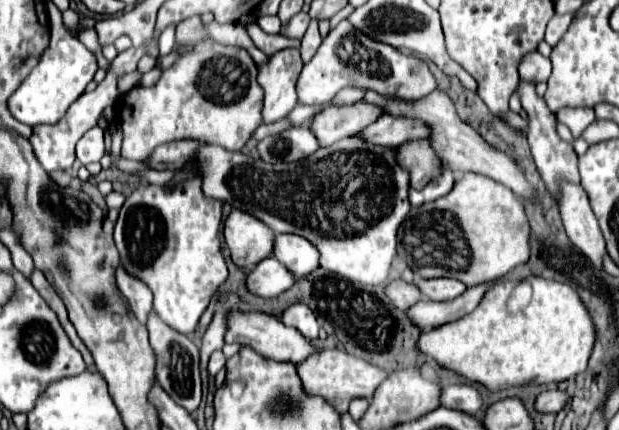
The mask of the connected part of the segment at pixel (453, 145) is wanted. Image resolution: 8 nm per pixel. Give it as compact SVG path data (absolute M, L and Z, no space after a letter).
M368 90L362 98L368 104L380 104L384 108L384 114L390 116L420 116L424 120L424 124L428 124L428 128L432 128L432 136L428 136L430 146L434 148L436 156L440 156L440 160L454 172L476 172L476 174L484 174L500 184L504 184L506 188L510 188L512 192L516 192L522 198L534 198L532 186L526 182L524 174L518 170L518 166L502 152L498 152L496 148L492 148L490 144L486 144L482 140L482 136L478 132L474 132L474 128L470 128L468 124L464 124L454 106L452 100L446 96L446 92L436 90L430 92L426 98L414 100L414 102L402 102L402 100L390 100L390 98L382 98L380 94Z

